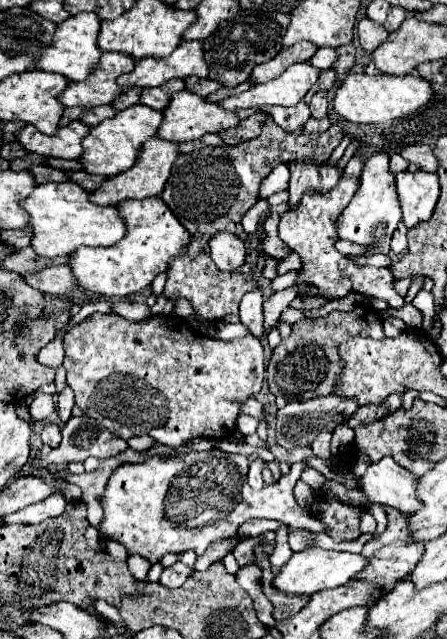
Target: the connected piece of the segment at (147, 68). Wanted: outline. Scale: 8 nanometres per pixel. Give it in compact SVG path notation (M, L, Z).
M202 40L182 42L170 56L166 58L142 58L136 62L136 68L130 74L120 76L120 84L130 86L162 86L172 78L188 78L188 76L208 76L208 64L204 60Z

